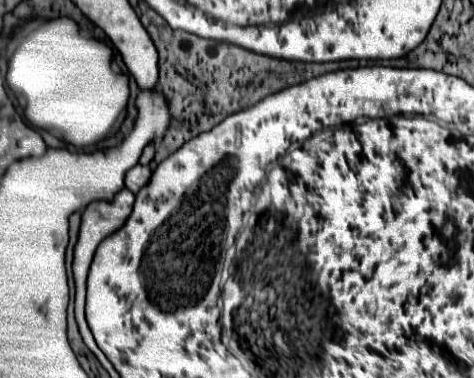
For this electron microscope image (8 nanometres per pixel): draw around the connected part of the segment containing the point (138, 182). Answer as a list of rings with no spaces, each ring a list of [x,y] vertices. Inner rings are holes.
[[[137,165],[137,167],[133,167],[133,169],[127,173],[127,177],[125,177],[125,187],[127,187],[129,191],[137,193],[137,191],[149,181],[149,177],[151,177],[149,167],[147,167],[147,165]]]

